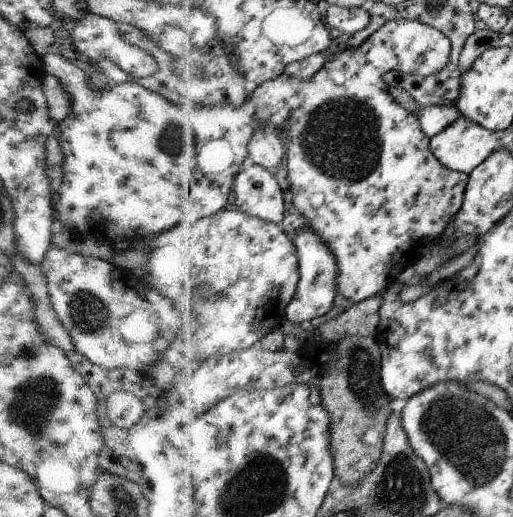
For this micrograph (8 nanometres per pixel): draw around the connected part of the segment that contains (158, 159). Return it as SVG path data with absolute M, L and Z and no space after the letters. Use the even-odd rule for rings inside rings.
M393 19L385 27L373 33L367 42L361 47L347 48L343 52L329 59L311 79L303 81L297 77L287 77L271 80L261 86L252 87L251 95L247 103L241 107L237 105L175 105L171 101L164 99L155 91L147 91L135 83L117 84L113 89L106 87L98 90L92 87L79 67L76 67L71 61L61 57L61 55L46 54L41 57L43 71L46 74L55 75L63 89L71 97L71 111L69 115L57 125L57 138L61 145L65 162L63 163L63 181L59 188L59 201L55 204L54 217L59 223L63 223L69 231L79 240L94 239L96 241L109 244L114 248L121 239L137 241L145 236L157 235L168 231L180 224L194 224L202 222L203 219L211 218L218 215L219 211L225 207L233 205L233 194L235 179L238 179L239 173L250 164L250 144L254 139L255 131L259 127L267 127L269 123L277 125L285 131L287 139L287 166L290 169L290 190L294 194L294 206L301 215L307 219L307 224L311 225L321 239L331 247L331 251L337 255L339 261L339 290L343 300L349 304L371 299L379 295L397 282L397 277L407 271L409 267L414 267L415 263L425 255L432 245L438 245L443 236L443 231L447 230L450 222L455 215L462 210L462 203L465 201L466 187L469 184L469 175L443 167L434 156L431 148L431 138L423 131L421 121L416 113L411 113L395 101L395 97L389 91L389 83L385 81L385 75L389 71L403 73L411 76L428 77L435 75L447 65L450 57L451 43L447 37L431 27L431 25L422 23L418 20L411 19ZM179 151L185 151L185 157L179 157Z

